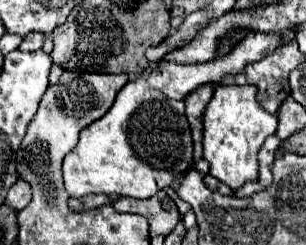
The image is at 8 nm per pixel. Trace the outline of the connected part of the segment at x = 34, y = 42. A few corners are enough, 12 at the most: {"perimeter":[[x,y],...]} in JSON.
{"perimeter":[[31,32],[23,38],[19,50],[41,50],[45,34]]}

